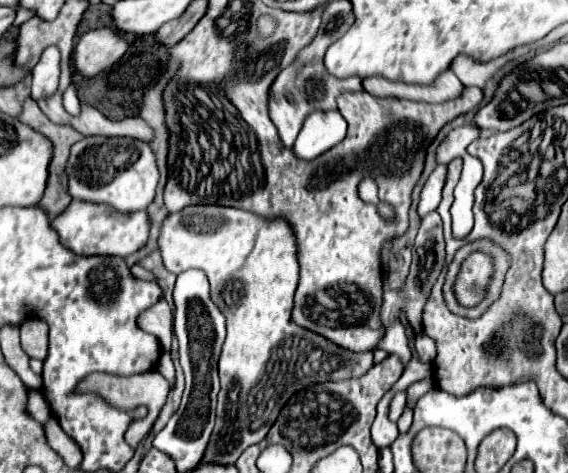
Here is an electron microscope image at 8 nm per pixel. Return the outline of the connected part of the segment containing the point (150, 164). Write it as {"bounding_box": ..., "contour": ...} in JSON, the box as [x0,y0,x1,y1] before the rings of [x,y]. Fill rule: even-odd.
{"bounding_box":[66,136,158,214],"contour":[[[86,136],[78,144],[72,144],[66,162],[68,192],[72,200],[106,204],[118,212],[130,214],[144,210],[152,200],[158,184],[156,158],[144,140],[134,138],[104,138]]]}

